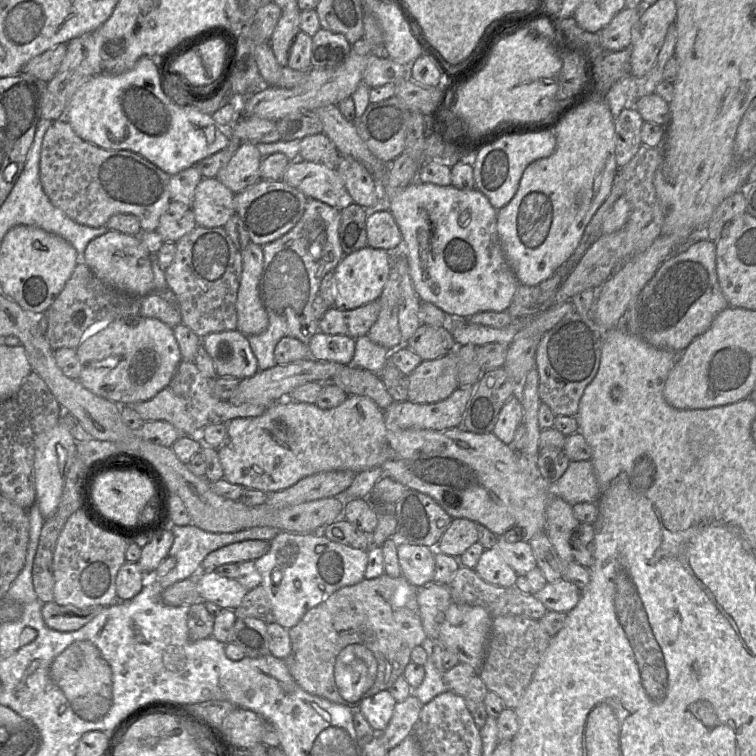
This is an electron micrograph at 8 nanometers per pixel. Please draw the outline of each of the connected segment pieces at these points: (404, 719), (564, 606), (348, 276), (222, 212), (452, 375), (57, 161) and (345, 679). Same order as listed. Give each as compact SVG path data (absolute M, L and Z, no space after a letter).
M414 695L396 703L388 726L382 733L377 733L381 735L383 744L388 751L413 734L422 708L423 704Z
M559 579L554 583L548 582L533 596L542 602L548 611L568 613L577 605L581 589L564 579Z
M368 246L344 255L333 270L335 280L333 307L339 310L353 310L377 300L387 282L392 257L391 252Z
M216 177L202 178L195 188L192 210L197 226L223 227L236 213L235 193Z
M453 351L435 360L422 360L408 376L407 400L416 404L437 403L448 398L459 386L458 359Z
M61 116L59 119L53 121L44 135L40 154L40 180L44 192L54 206L63 211L74 222L88 227L106 226L106 223L111 216L122 213L136 216L139 219L142 231L156 231L161 215L166 211L171 202L169 191L170 176L168 174L149 162L143 156L132 151L106 150L84 141L75 134L69 123L66 121L65 116Z
M383 574L336 590L308 610L295 626L288 629L291 651L285 663L295 682L306 692L350 707L353 711L358 710L365 698L388 690L404 674L411 662L413 648L423 645L427 639L417 601L418 591L419 588L403 576Z

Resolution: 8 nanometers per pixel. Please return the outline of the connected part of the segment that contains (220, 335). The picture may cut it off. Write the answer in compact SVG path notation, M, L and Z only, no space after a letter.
M240 331L211 333L201 339L218 377L244 379L259 371L249 339Z

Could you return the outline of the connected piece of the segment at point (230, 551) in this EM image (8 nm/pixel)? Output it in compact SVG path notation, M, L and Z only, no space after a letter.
M244 540L223 546L209 553L201 564L201 572L213 572L224 564L241 564L255 561L265 555L270 542L264 540Z

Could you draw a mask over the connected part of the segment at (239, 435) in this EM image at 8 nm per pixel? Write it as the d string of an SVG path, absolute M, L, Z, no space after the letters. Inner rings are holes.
M348 395L347 399L339 406L332 409L321 409L315 403L301 403L290 399L284 399L273 403L267 410L257 417L235 418L227 423L227 435L225 442L217 449L219 461L223 468L224 479L229 483L240 485L243 488L260 490L265 493L273 493L285 490L304 477L330 471L350 471L360 473L371 468L380 468L383 476L388 476L395 481L405 485L408 489L416 490L427 494L433 498L453 519L466 518L481 524L489 529L496 536L505 534L514 535L518 540L529 542L531 538L542 531L545 531L546 524L546 505L551 492L551 484L547 483L538 474L534 460L519 454L512 446L502 442L493 432L476 434L469 432L462 427L450 428L445 430L409 429L393 431L386 427L384 422L383 410L368 397L359 395Z

